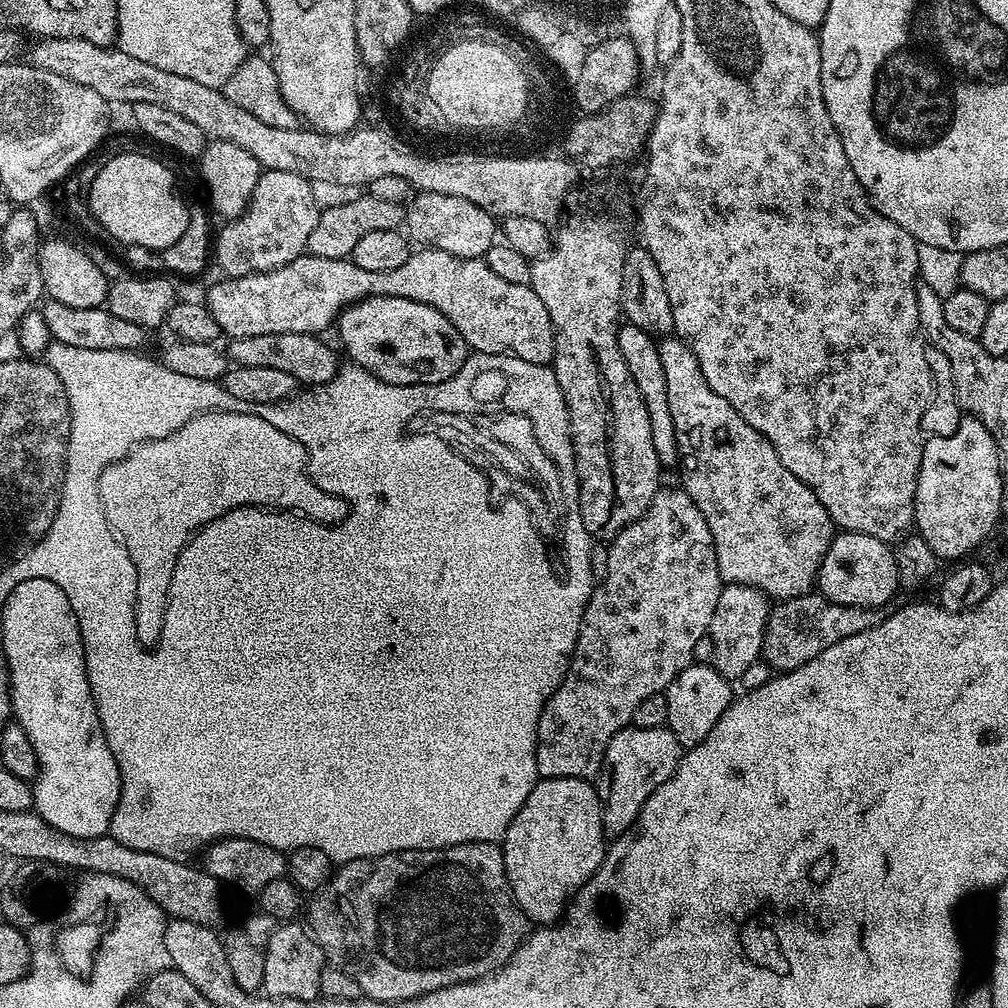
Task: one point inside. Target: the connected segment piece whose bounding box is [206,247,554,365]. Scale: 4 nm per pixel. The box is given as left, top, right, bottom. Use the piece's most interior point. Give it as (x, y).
(493, 316)

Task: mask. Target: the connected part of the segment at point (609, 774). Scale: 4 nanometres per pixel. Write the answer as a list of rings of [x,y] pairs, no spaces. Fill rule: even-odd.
[[[624,728],[606,746],[604,767],[598,777],[598,791],[604,814],[604,835],[608,838],[621,836],[635,824],[650,794],[662,782],[676,773],[680,764],[682,746],[676,735],[663,728]]]

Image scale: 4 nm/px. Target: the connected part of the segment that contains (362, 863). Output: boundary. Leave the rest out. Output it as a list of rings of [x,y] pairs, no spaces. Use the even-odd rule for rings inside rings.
[[[474,842],[473,844],[457,843],[449,848],[415,848],[405,852],[391,852],[385,856],[374,856],[367,860],[352,860],[341,864],[333,871],[332,879],[307,901],[307,927],[316,938],[316,943],[324,951],[325,957],[336,967],[346,970],[354,982],[358,982],[361,993],[369,1000],[381,1000],[394,1006],[403,1000],[413,1000],[427,992],[442,990],[446,986],[464,984],[467,980],[481,980],[501,968],[516,953],[516,947],[524,941],[530,931],[530,921],[524,911],[516,905],[504,869],[504,853],[495,843]]]

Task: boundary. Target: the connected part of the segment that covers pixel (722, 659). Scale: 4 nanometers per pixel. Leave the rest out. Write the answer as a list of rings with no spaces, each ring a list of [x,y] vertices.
[[[727,584],[721,587],[718,603],[708,627],[708,635],[714,642],[713,667],[729,682],[736,682],[762,654],[765,623],[768,620],[770,602],[757,588],[741,584]]]

